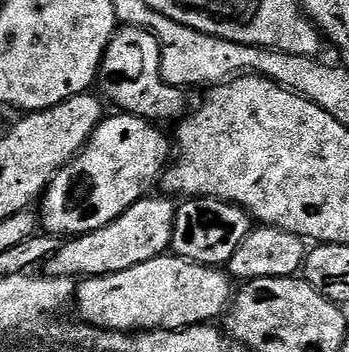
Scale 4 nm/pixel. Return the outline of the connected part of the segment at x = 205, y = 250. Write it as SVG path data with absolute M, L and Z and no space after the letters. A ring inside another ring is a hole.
M190 197L183 203L186 204L177 208L174 217L174 236L170 242L173 254L193 263L203 263L206 267L229 264L232 253L240 249L240 241L244 241L252 229L250 212L213 197Z

